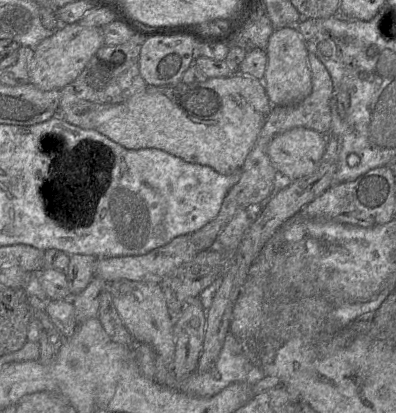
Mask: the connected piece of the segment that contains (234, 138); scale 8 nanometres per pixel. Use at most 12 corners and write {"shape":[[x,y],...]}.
{"shape":[[235,73],[95,117],[124,148],[239,172],[272,110]]}

